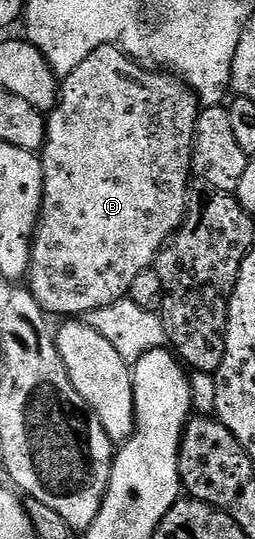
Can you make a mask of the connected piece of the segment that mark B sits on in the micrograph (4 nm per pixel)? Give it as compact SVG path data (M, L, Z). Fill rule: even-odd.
M117 47L95 49L87 57L87 61L83 61L83 65L64 76L59 87L57 103L53 110L48 112L45 120L47 137L45 146L39 152L43 169L43 201L37 231L33 235L33 248L29 254L27 286L42 311L50 316L84 317L88 311L103 309L115 301L126 298L131 289L131 280L138 273L148 271L154 266L157 254L164 249L166 243L180 229L181 222L185 220L185 202L191 186L193 138L198 114L197 96L183 80L160 69L143 67L128 55L124 55Z

